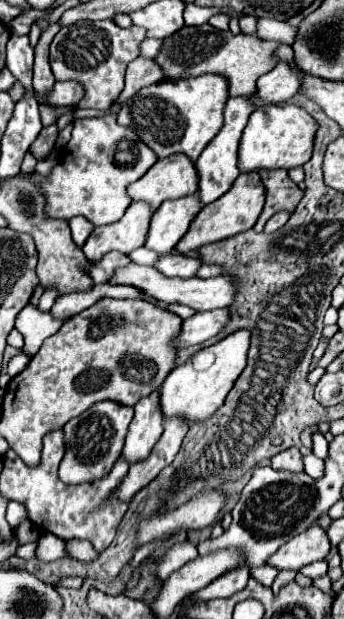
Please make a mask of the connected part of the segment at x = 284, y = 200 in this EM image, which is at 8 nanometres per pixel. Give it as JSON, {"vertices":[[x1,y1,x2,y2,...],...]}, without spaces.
{"vertices":[[277,169,277,171,259,171,263,185,267,187,267,201,263,207,263,213,259,215,259,221,255,223,255,231,263,231,265,223,275,215,277,211,295,211,299,205,303,191,289,179,287,169]]}

